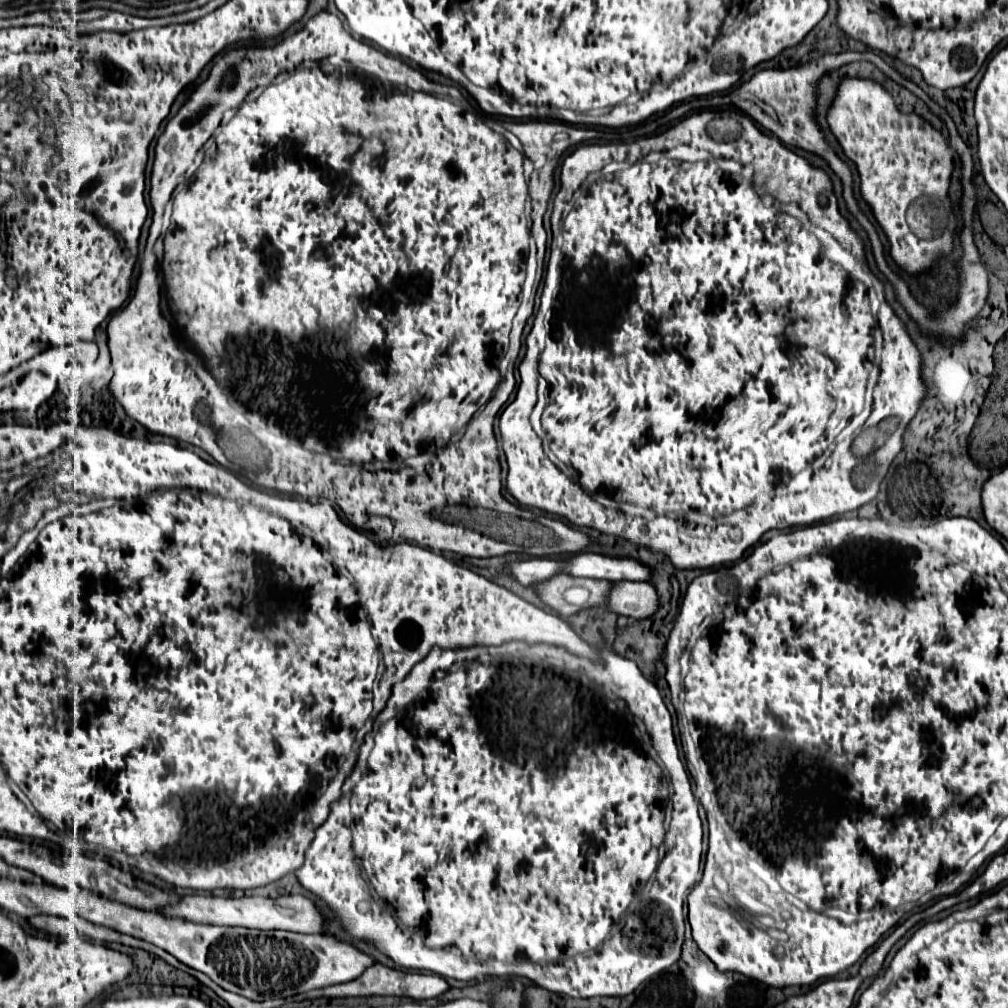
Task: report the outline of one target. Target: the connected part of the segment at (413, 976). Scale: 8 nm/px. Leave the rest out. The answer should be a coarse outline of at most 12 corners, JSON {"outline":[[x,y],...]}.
{"outline":[[381,963],[351,983],[309,991],[315,997],[431,999],[449,991],[433,973],[405,973]]}

